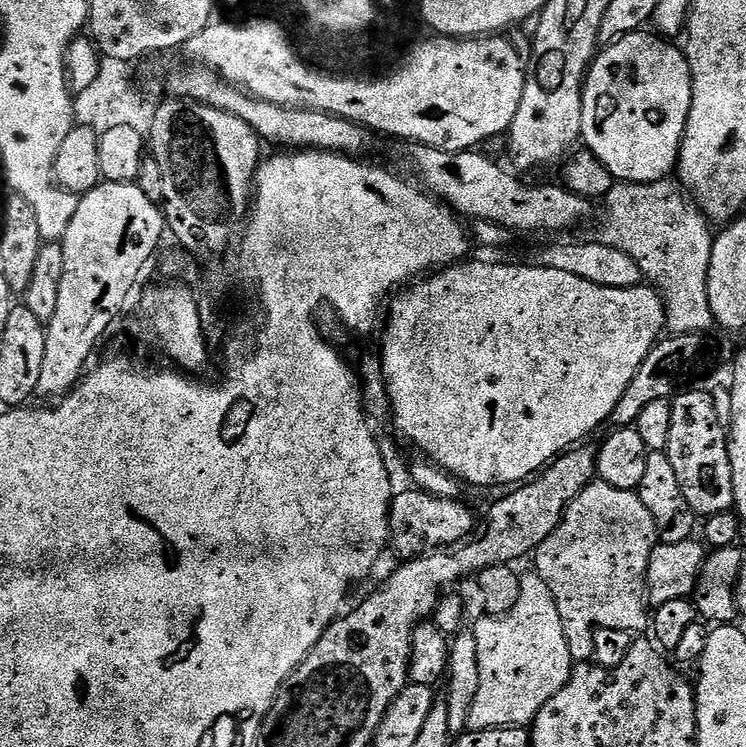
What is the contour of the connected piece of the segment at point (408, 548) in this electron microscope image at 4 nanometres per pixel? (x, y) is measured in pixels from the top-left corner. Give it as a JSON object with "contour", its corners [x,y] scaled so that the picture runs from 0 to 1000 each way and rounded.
{"contour":[[[562,656],[552,659],[532,657],[525,667],[525,679],[520,683],[520,722],[524,738],[542,744],[543,751],[555,750],[567,744],[575,736],[587,734],[603,734],[609,728],[621,728],[639,711],[638,691],[621,675],[621,668],[587,667]]]}

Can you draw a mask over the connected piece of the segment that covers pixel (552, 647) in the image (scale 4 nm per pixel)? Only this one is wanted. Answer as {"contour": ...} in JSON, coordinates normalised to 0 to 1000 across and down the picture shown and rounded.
{"contour":[[[704,764],[697,774],[694,806],[689,806],[689,811],[676,825],[645,825],[635,835],[635,842],[641,867],[642,917],[635,942],[630,948],[629,976],[657,977],[678,972],[701,975],[712,971],[727,945],[732,945],[732,940],[737,940],[737,934],[743,934],[753,918],[759,918],[769,893],[764,865],[753,843],[753,827],[748,822],[743,795],[737,795],[737,784],[732,784],[723,766]]]}

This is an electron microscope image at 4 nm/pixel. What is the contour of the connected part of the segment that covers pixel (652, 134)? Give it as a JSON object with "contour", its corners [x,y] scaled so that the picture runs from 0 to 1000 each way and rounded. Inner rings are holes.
{"contour":[[[859,40],[832,48],[795,79],[783,103],[780,190],[811,220],[826,244],[865,246],[889,241],[905,226],[912,212],[912,187],[928,141],[928,95],[916,63],[905,64],[899,52],[878,47]]]}

